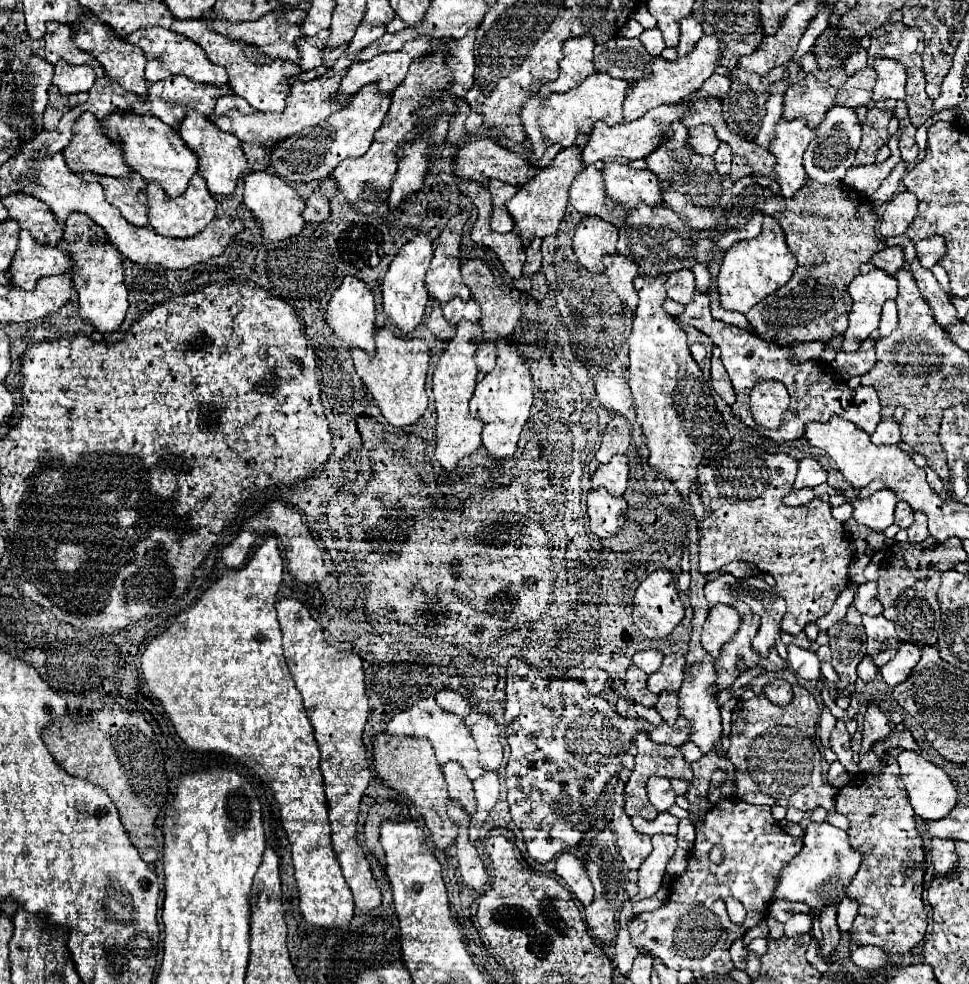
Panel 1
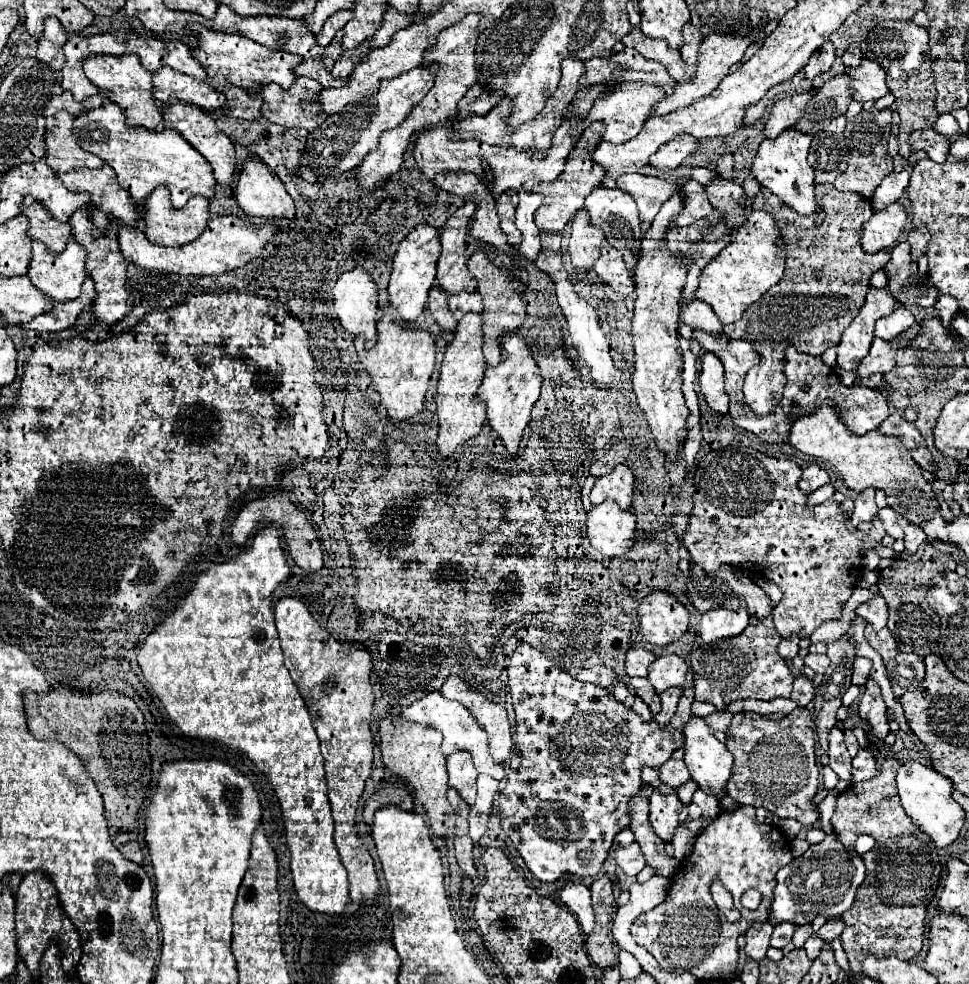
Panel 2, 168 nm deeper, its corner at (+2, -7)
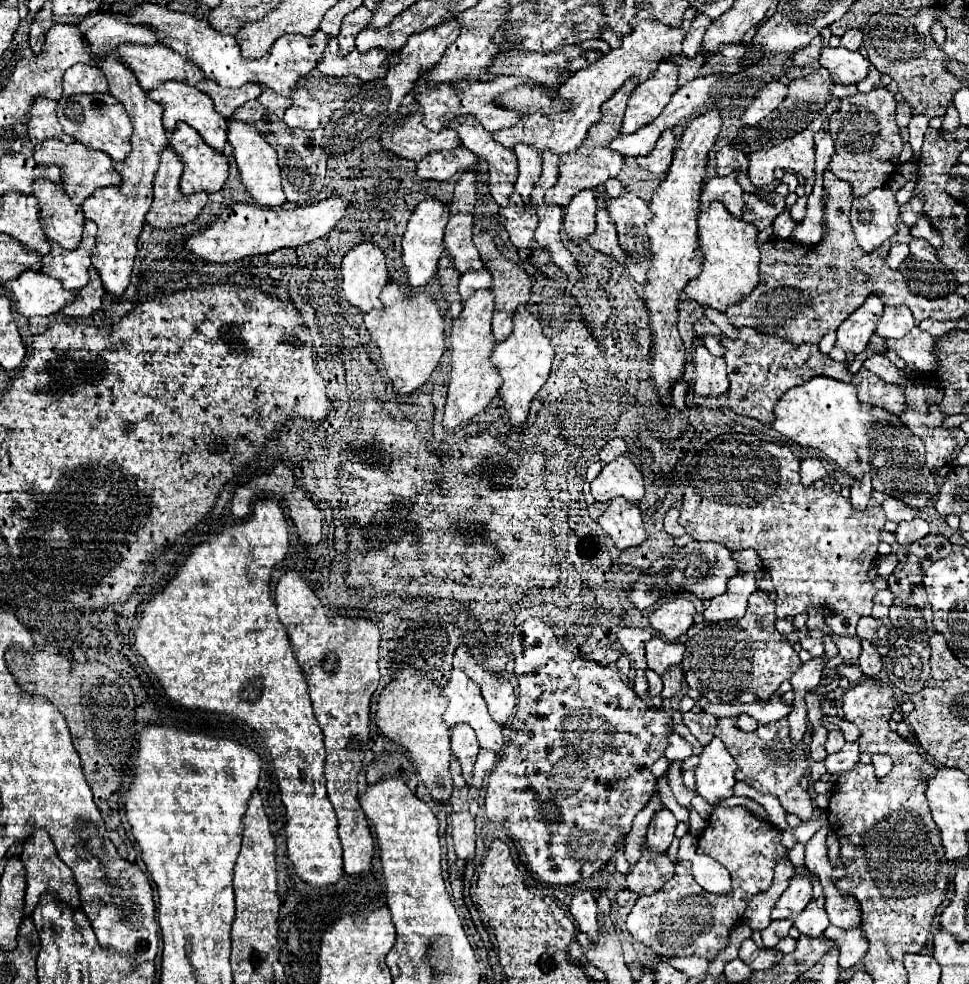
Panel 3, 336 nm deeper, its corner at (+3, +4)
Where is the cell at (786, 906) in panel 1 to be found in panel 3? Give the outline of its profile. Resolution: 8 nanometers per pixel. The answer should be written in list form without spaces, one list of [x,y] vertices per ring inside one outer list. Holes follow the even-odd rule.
[[[782,919],[782,921],[772,921],[764,931],[762,931],[762,941],[766,947],[774,947],[782,937],[788,935],[792,927],[790,919]]]

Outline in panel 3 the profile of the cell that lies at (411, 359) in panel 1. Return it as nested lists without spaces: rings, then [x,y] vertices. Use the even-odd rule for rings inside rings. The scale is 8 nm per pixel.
[[[389,282],[383,288],[380,299],[384,309],[373,309],[366,313],[364,324],[380,349],[394,393],[410,395],[428,381],[440,361],[440,355],[444,353],[444,319],[428,293],[404,293],[396,284]]]

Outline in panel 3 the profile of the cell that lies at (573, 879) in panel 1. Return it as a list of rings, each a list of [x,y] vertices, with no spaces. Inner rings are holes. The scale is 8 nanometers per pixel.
[[[578,889],[570,901],[570,913],[574,915],[574,921],[582,933],[588,933],[590,939],[596,939],[598,935],[598,909],[594,901],[594,893],[590,889]]]

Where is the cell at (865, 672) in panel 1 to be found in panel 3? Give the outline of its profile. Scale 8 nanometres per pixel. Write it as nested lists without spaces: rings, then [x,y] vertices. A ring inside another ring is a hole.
[[[834,635],[832,637],[832,641],[836,643],[836,647],[838,647],[838,655],[844,659],[844,661],[848,661],[848,663],[856,663],[858,661],[858,657],[860,657],[860,641],[858,639],[854,639],[854,637],[840,637],[840,635]]]

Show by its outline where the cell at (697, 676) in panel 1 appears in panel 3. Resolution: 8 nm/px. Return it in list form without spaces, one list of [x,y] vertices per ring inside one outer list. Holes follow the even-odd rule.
[[[714,737],[708,745],[702,747],[698,757],[700,763],[696,767],[696,793],[702,795],[710,805],[732,797],[732,787],[736,783],[736,761],[726,751],[724,743]]]

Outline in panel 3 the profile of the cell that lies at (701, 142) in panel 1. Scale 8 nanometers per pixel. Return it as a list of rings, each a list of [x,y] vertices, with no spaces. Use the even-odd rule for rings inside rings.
[[[666,129],[666,131],[660,135],[660,139],[658,139],[658,143],[656,143],[656,147],[652,149],[650,155],[646,155],[646,157],[636,157],[638,165],[644,167],[644,169],[648,169],[648,171],[654,171],[654,173],[666,173],[668,167],[672,165],[672,155],[674,155],[676,143],[678,143],[678,141],[676,141],[674,131],[672,131],[672,129]]]

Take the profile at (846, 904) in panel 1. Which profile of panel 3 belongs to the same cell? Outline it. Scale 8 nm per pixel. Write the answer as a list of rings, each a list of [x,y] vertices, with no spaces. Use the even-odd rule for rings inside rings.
[[[810,901],[808,907],[794,919],[794,927],[808,937],[820,937],[830,925],[822,901]]]

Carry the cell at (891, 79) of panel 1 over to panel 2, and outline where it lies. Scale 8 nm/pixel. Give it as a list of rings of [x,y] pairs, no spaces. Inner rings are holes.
[[[863,60],[855,68],[845,68],[845,74],[851,78],[849,90],[857,102],[875,102],[889,92],[885,82],[885,72],[871,60]]]

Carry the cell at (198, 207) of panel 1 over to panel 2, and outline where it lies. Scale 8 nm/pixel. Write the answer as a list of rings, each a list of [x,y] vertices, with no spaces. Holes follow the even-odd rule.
[[[163,185],[153,190],[153,194],[147,198],[147,204],[145,204],[145,234],[147,234],[147,240],[157,246],[183,246],[199,238],[207,226],[207,220],[209,220],[209,200],[207,198],[197,196],[189,200],[185,208],[175,210],[171,206],[168,189]]]

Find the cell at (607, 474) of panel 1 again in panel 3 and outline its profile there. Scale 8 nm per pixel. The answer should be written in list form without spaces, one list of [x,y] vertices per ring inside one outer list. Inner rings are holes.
[[[618,457],[602,467],[600,475],[590,483],[590,489],[596,501],[610,501],[620,495],[638,503],[644,495],[644,477],[628,457]]]

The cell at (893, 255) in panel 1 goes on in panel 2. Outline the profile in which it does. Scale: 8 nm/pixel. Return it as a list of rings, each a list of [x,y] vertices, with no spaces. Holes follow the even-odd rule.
[[[901,242],[893,248],[885,272],[889,276],[887,290],[901,306],[929,308],[939,300],[939,290],[935,290],[929,276],[919,274],[917,262],[911,258],[909,242]]]

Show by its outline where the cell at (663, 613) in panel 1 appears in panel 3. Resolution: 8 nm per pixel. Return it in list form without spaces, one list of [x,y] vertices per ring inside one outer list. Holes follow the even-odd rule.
[[[672,597],[664,601],[660,607],[656,607],[648,615],[648,621],[668,641],[674,641],[692,627],[692,617],[694,617],[694,603],[688,601],[686,597]]]

